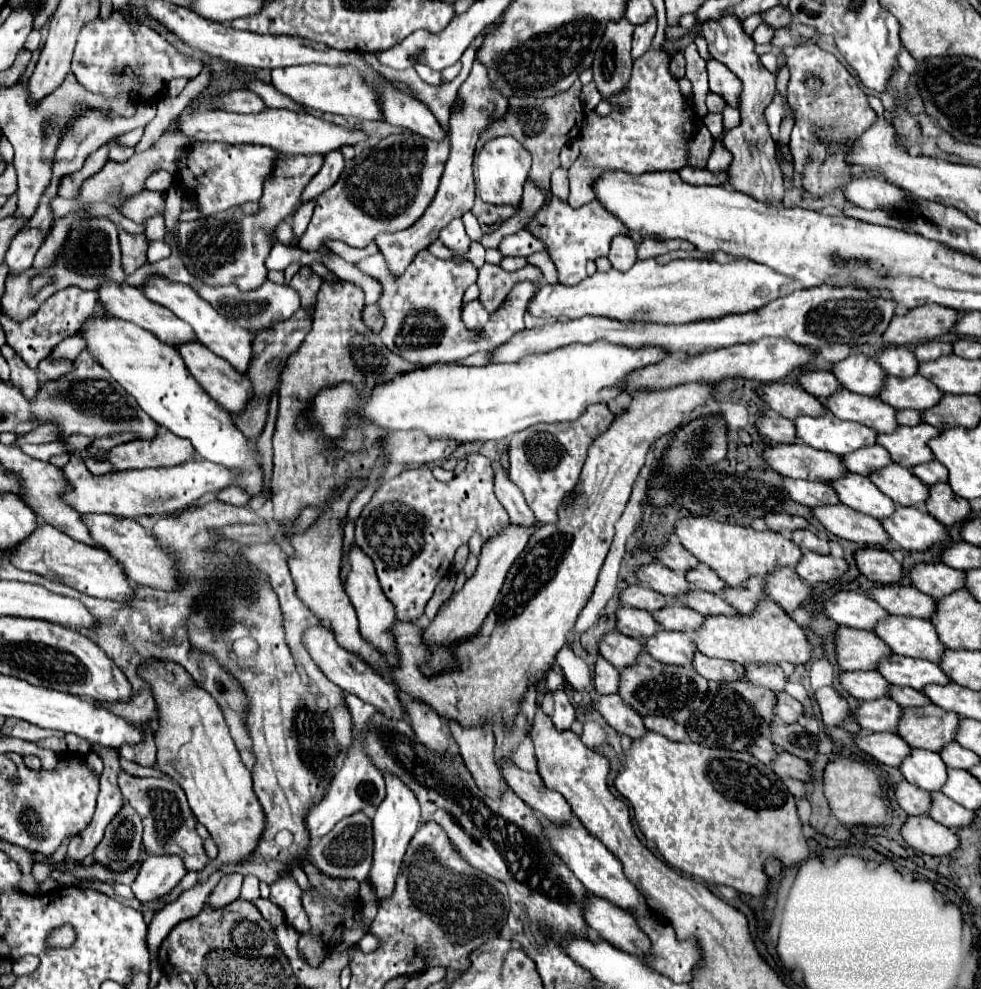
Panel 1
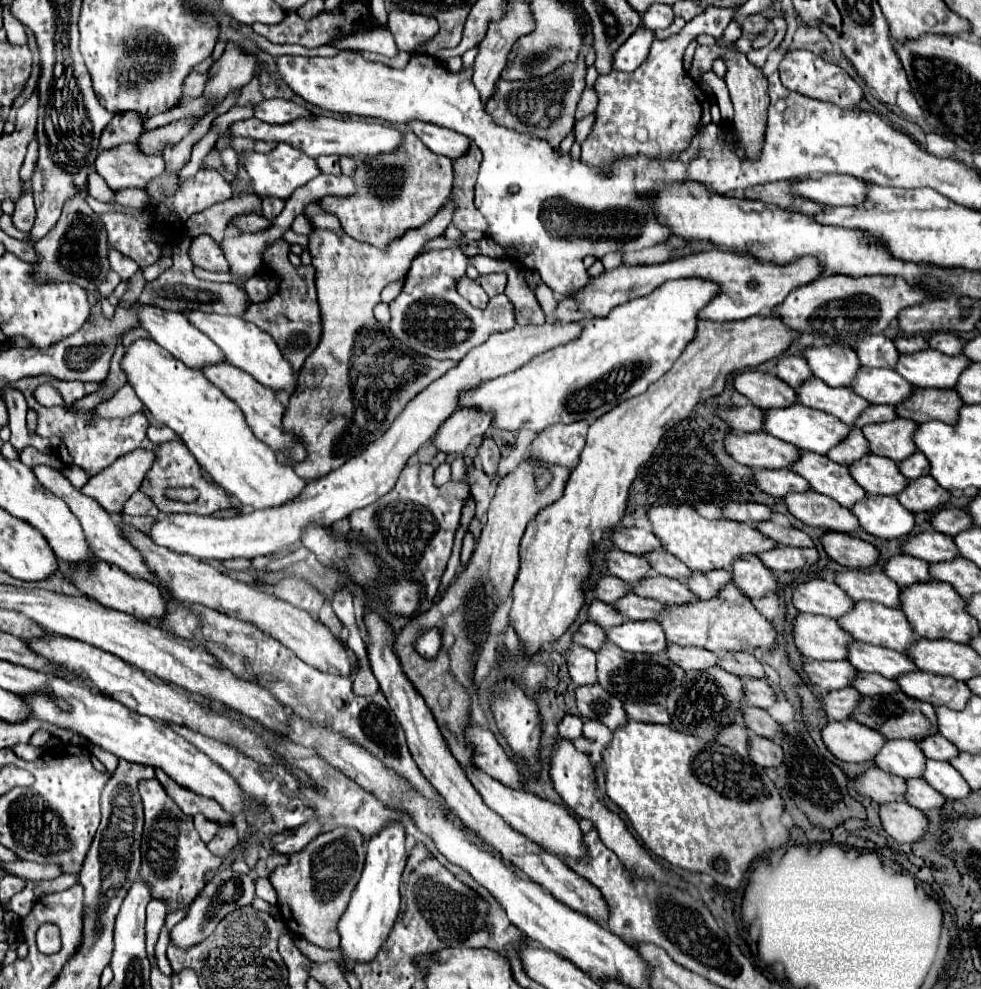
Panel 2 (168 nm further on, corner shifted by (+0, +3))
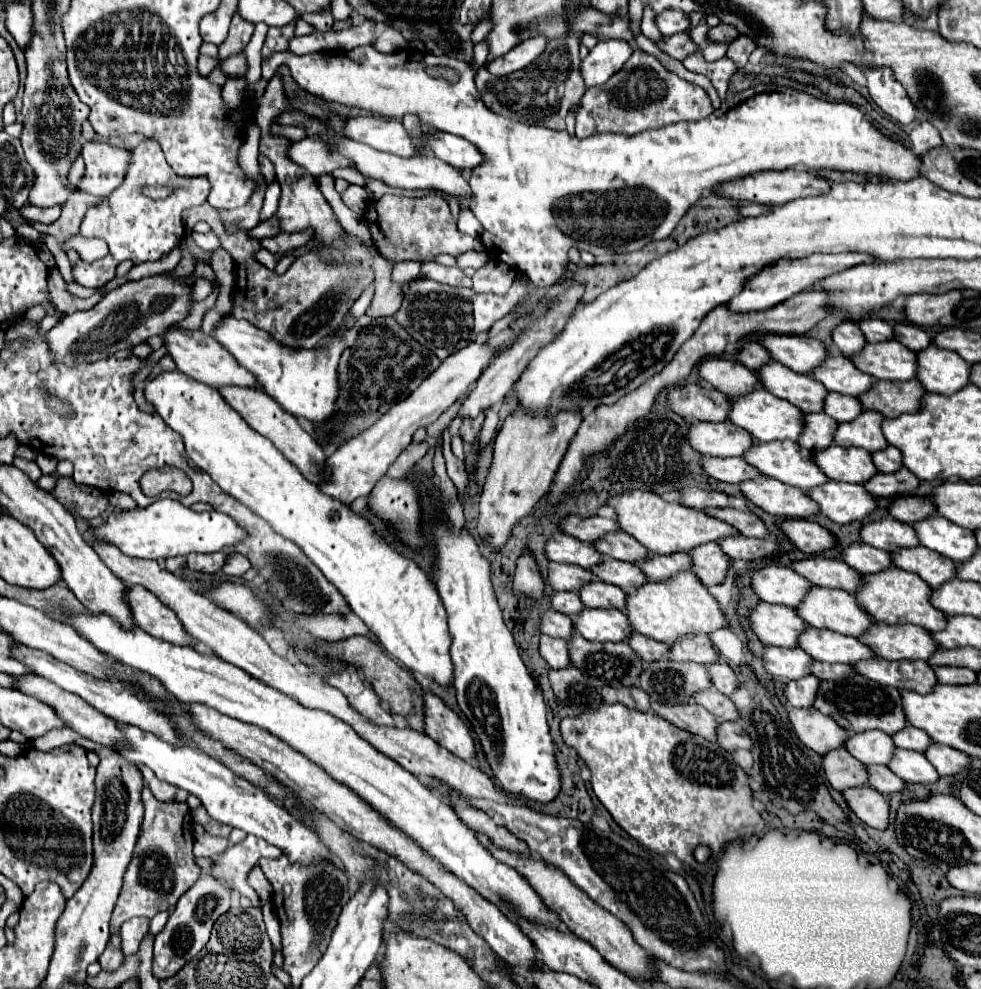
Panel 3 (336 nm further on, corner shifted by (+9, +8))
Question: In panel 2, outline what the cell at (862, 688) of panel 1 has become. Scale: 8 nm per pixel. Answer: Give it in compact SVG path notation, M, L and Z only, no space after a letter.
M803 661L801 675L817 691L833 691L851 685L851 679L857 675L857 669L847 661Z

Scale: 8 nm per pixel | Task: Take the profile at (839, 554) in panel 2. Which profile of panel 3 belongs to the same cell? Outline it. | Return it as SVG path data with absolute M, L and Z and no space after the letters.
M784 520L780 528L786 532L790 542L806 554L822 554L838 544L836 536L814 520Z

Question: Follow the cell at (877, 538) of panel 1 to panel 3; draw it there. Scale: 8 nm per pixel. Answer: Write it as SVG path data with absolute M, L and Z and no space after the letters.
M760 476L752 482L742 482L740 490L750 502L774 516L812 518L820 514L820 506L804 490L784 486L784 482L776 482L774 478Z

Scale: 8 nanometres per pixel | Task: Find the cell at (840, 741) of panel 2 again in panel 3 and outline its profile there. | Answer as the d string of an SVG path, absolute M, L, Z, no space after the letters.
M796 710L788 712L788 718L794 726L796 736L814 752L828 754L832 750L844 748L848 732L840 728L830 716L824 716L820 710Z

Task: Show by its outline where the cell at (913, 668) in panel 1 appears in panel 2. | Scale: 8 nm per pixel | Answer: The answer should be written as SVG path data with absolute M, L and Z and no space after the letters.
M857 641L849 643L847 661L853 667L857 667L857 671L879 673L887 679L895 679L903 673L917 669L905 653L877 647L877 645L869 645L869 643L857 643Z

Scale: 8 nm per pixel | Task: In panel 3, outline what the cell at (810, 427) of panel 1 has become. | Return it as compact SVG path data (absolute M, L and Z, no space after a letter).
M758 388L752 394L746 394L746 396L740 396L740 398L732 398L732 410L730 410L728 420L732 424L748 430L760 442L772 442L772 440L798 442L798 438L802 436L804 424L806 424L804 416L806 416L806 412L802 412L798 406L792 406L790 402L786 402L782 398L776 398L768 390Z

